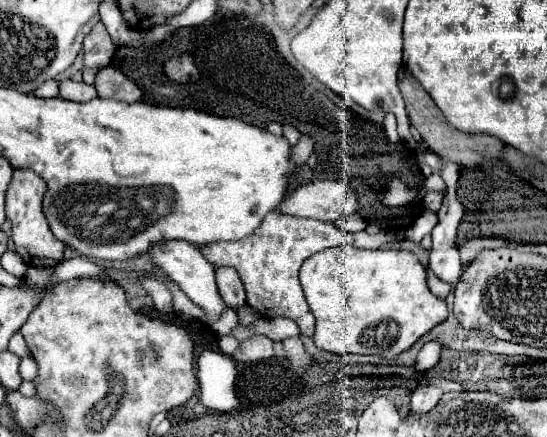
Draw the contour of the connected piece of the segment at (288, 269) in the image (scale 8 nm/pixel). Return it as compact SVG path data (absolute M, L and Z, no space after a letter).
M270 211L256 233L236 239L236 241L218 241L218 243L208 243L200 247L204 257L214 265L232 265L238 275L242 277L242 283L246 287L246 303L252 305L260 315L264 317L288 317L298 323L300 333L304 337L314 335L314 315L306 303L298 271L302 263L328 247L338 247L338 245L352 245L360 249L380 249L386 243L392 243L396 239L394 233L390 231L380 231L376 235L368 235L366 231L348 235L344 231L338 231L334 223L324 223L324 221L312 221L312 219L296 219L290 215L282 215L280 211Z

